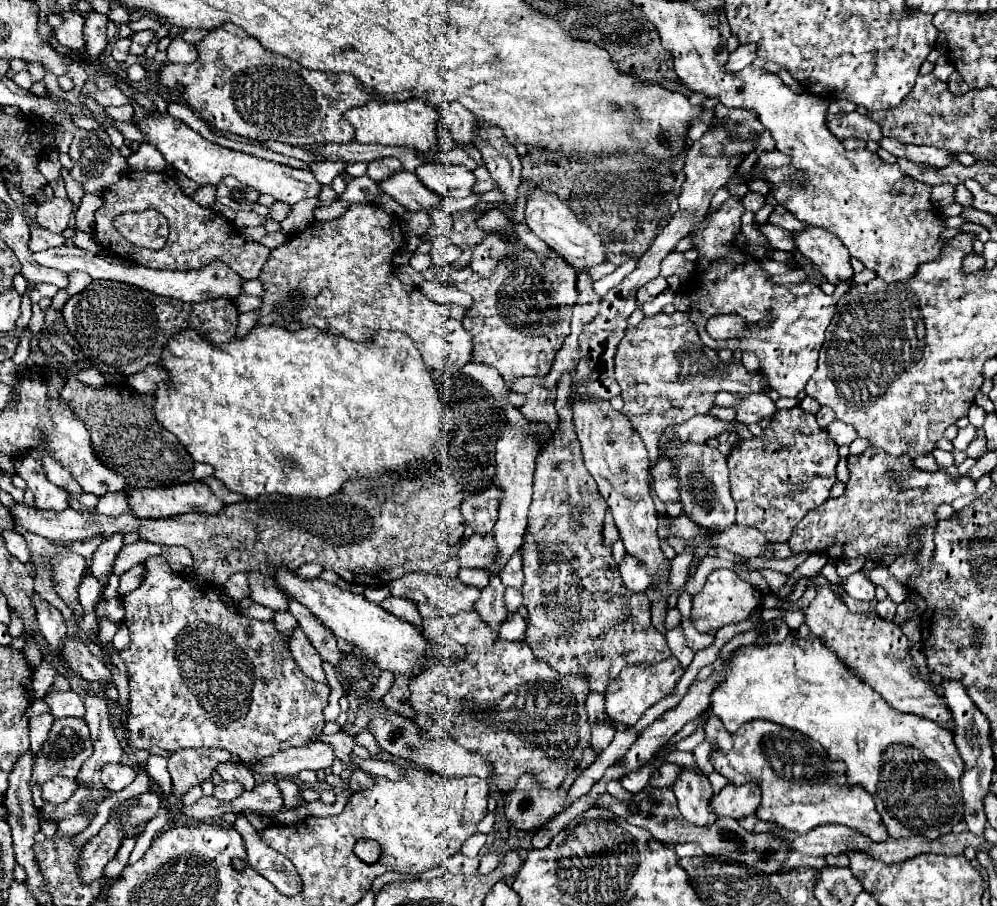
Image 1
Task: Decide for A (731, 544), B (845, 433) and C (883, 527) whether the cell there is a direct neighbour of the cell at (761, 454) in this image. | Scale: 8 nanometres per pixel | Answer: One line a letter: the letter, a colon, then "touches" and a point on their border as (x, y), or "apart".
A: touches (756, 529)
B: touches (831, 438)
C: touches (804, 516)

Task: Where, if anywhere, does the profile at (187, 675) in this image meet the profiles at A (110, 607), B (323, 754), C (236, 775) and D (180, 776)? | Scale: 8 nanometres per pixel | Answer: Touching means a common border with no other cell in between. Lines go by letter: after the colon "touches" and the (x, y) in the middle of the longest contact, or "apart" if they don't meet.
A: touches (123, 608)
B: touches (279, 751)
C: touches (239, 760)
D: touches (205, 746)

